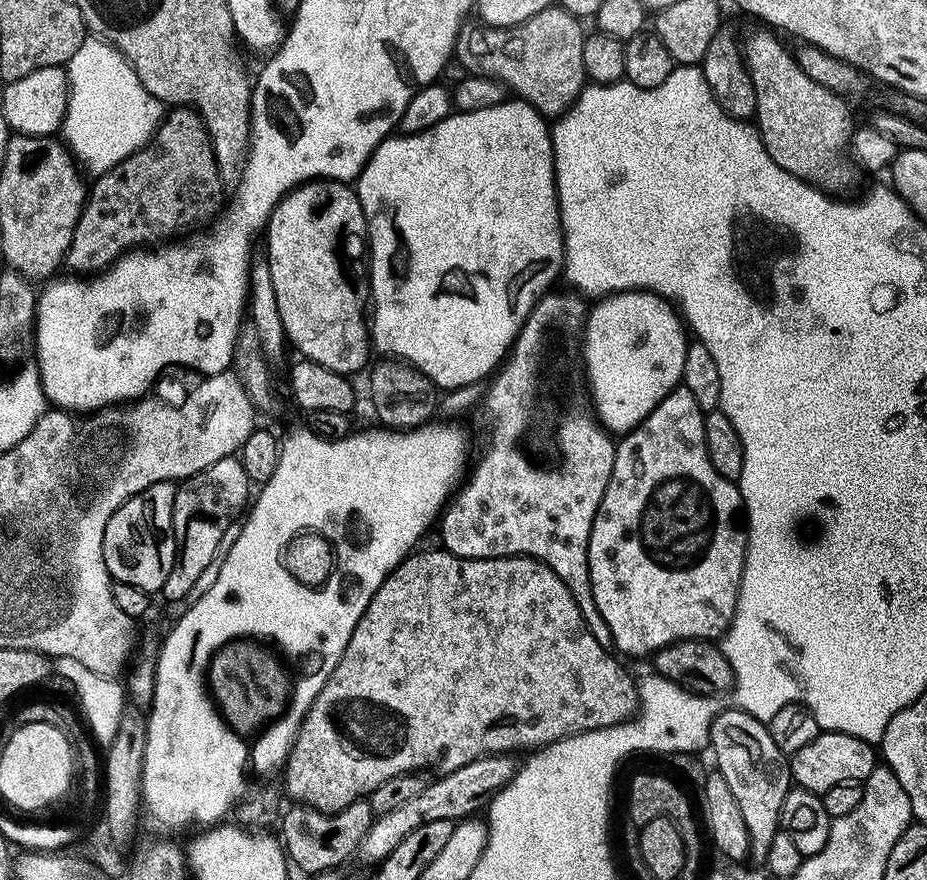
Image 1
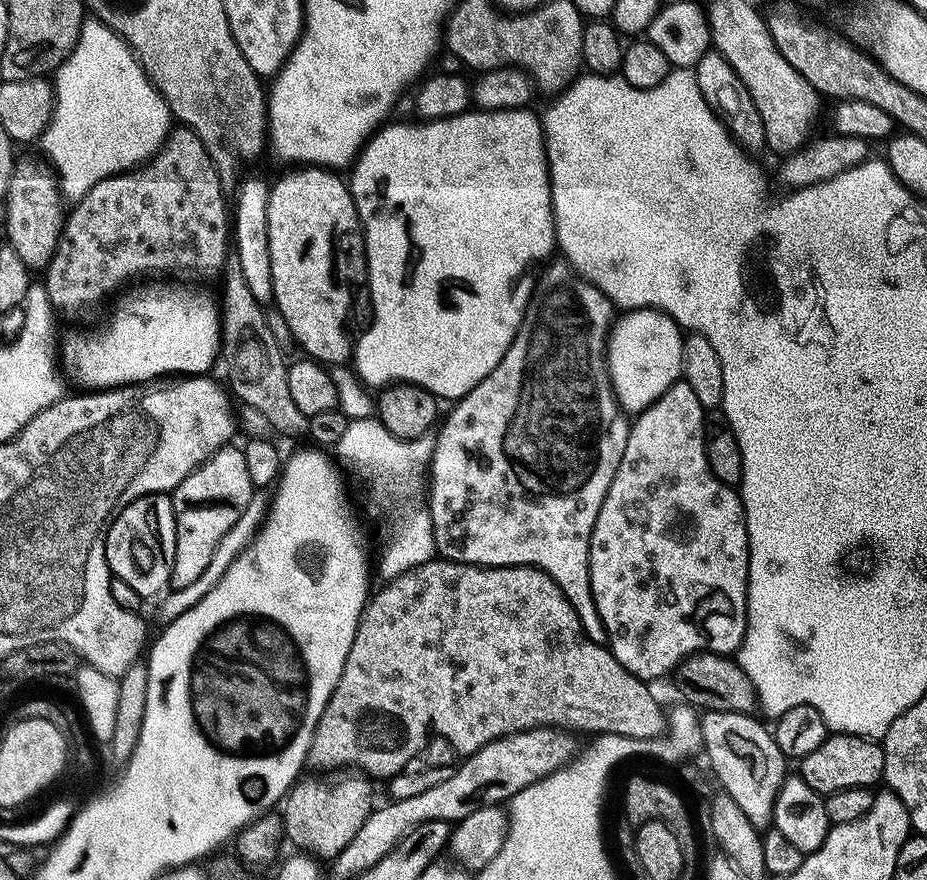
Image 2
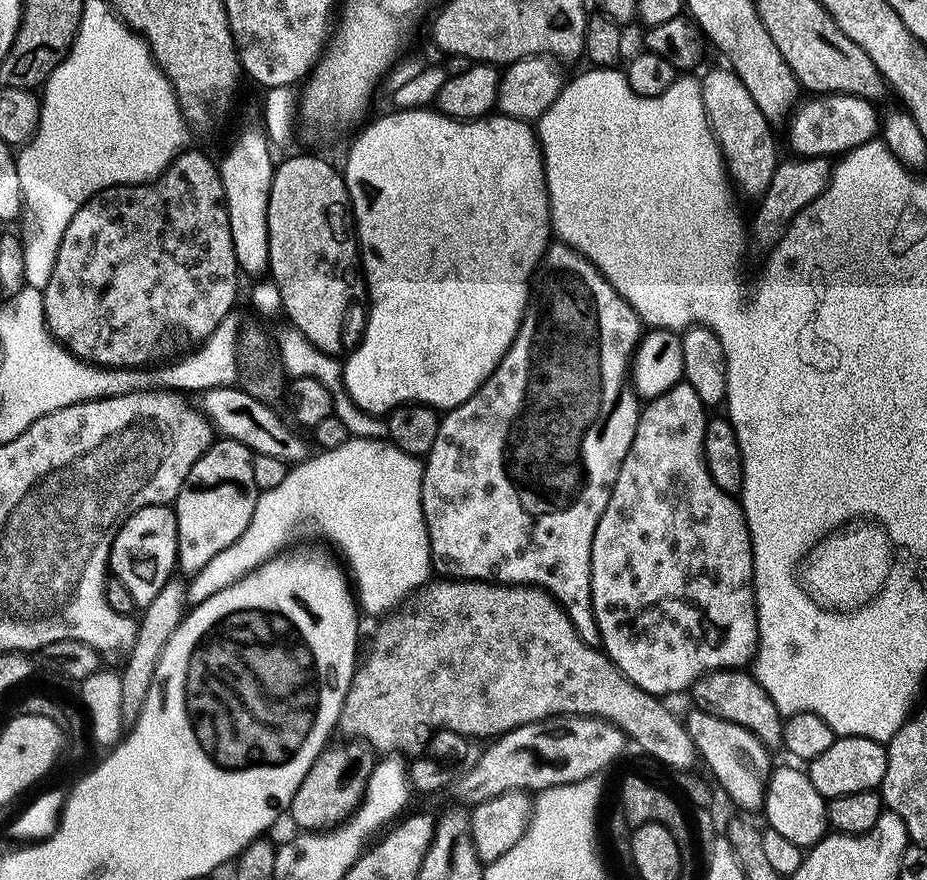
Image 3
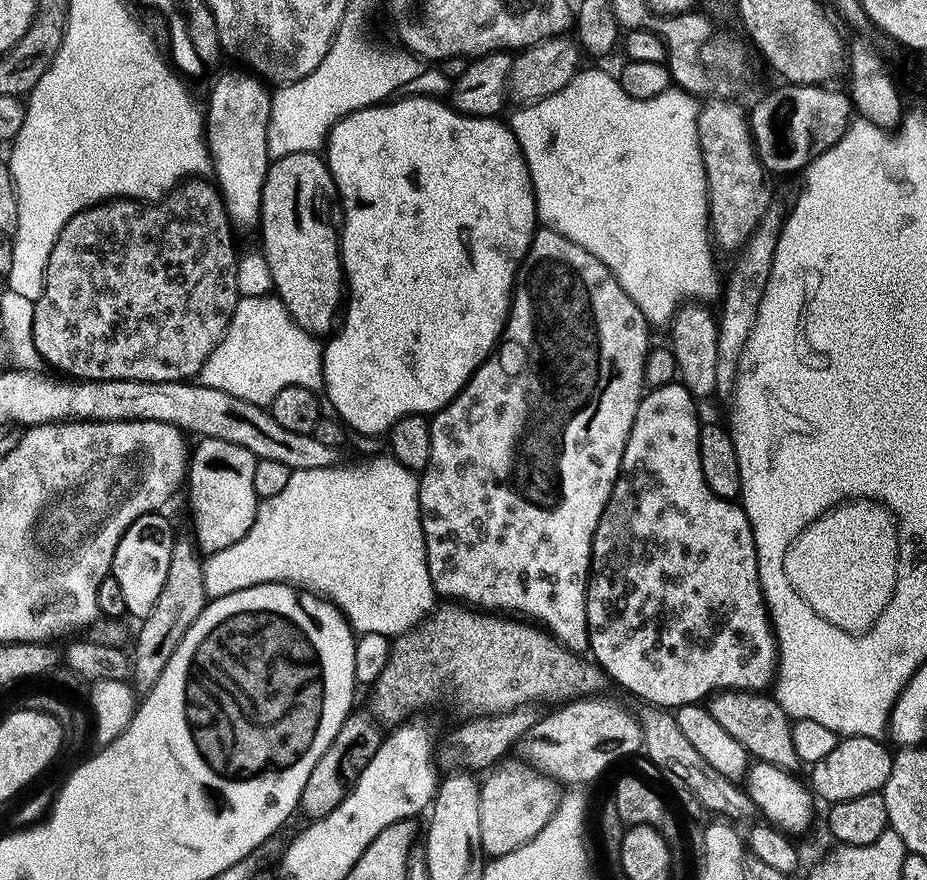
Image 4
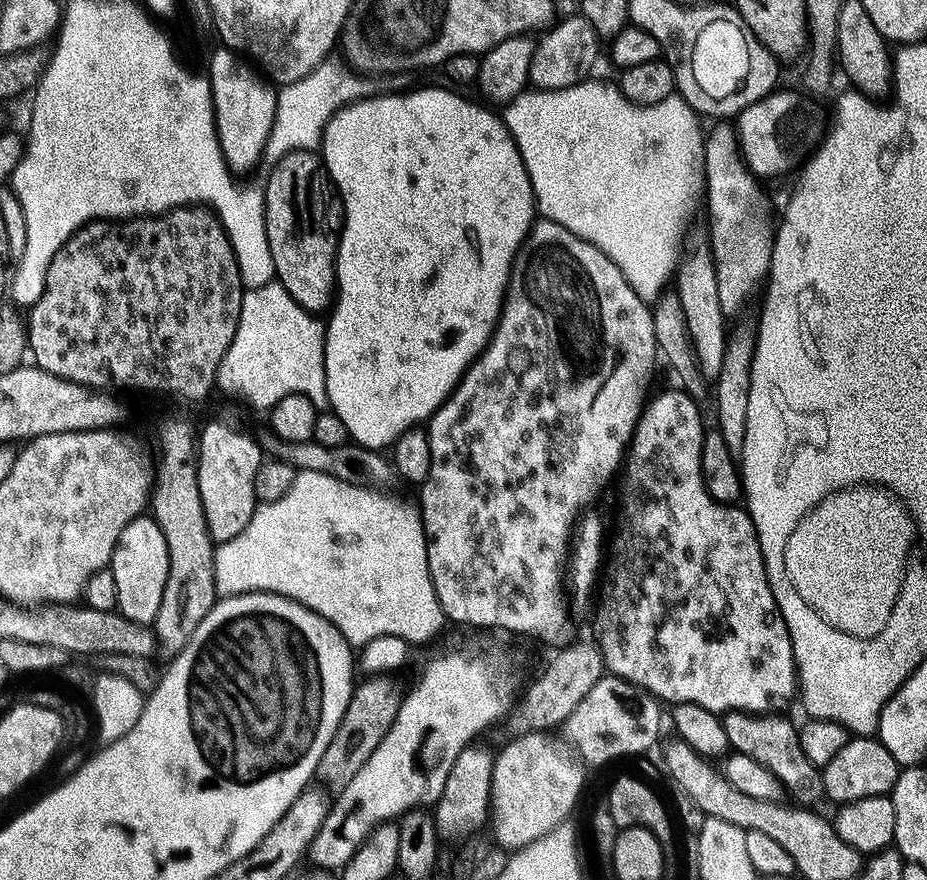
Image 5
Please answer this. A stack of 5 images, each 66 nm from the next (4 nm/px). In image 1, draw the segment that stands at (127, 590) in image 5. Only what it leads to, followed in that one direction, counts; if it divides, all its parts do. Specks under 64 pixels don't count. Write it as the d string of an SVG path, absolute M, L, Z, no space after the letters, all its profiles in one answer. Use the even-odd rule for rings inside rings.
M172 482L155 484L138 494L134 494L106 522L106 532L102 542L102 554L108 567L108 574L113 581L130 582L130 586L138 586L138 590L149 594L159 593L166 582L166 574L170 574L170 566L174 566L176 557L176 539L172 529L172 511L177 485Z

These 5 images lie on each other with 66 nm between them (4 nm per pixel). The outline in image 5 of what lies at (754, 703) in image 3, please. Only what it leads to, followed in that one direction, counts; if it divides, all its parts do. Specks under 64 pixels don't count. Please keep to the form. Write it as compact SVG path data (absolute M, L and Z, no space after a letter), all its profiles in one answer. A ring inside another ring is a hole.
M751 712L723 713L724 729L729 745L735 751L754 758L779 782L781 789L793 796L800 806L815 805L816 799L824 796L824 781L821 769L812 765L810 758L802 751L800 729L784 717L784 714L753 714Z

